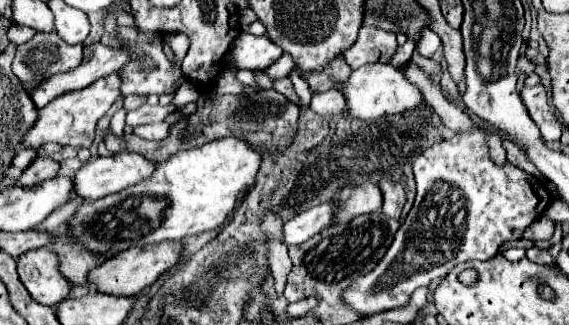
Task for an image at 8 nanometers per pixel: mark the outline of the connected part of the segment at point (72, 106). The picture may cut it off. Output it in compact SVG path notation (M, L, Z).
M112 73L108 77L102 77L102 79L94 81L92 85L88 85L80 91L60 95L58 99L50 101L46 107L42 107L38 111L38 119L30 127L26 137L22 139L22 147L40 149L48 141L78 147L78 149L80 147L90 147L92 141L94 141L94 127L96 127L98 119L106 115L106 111L110 109L110 105L118 97L120 97L120 77L116 73Z

